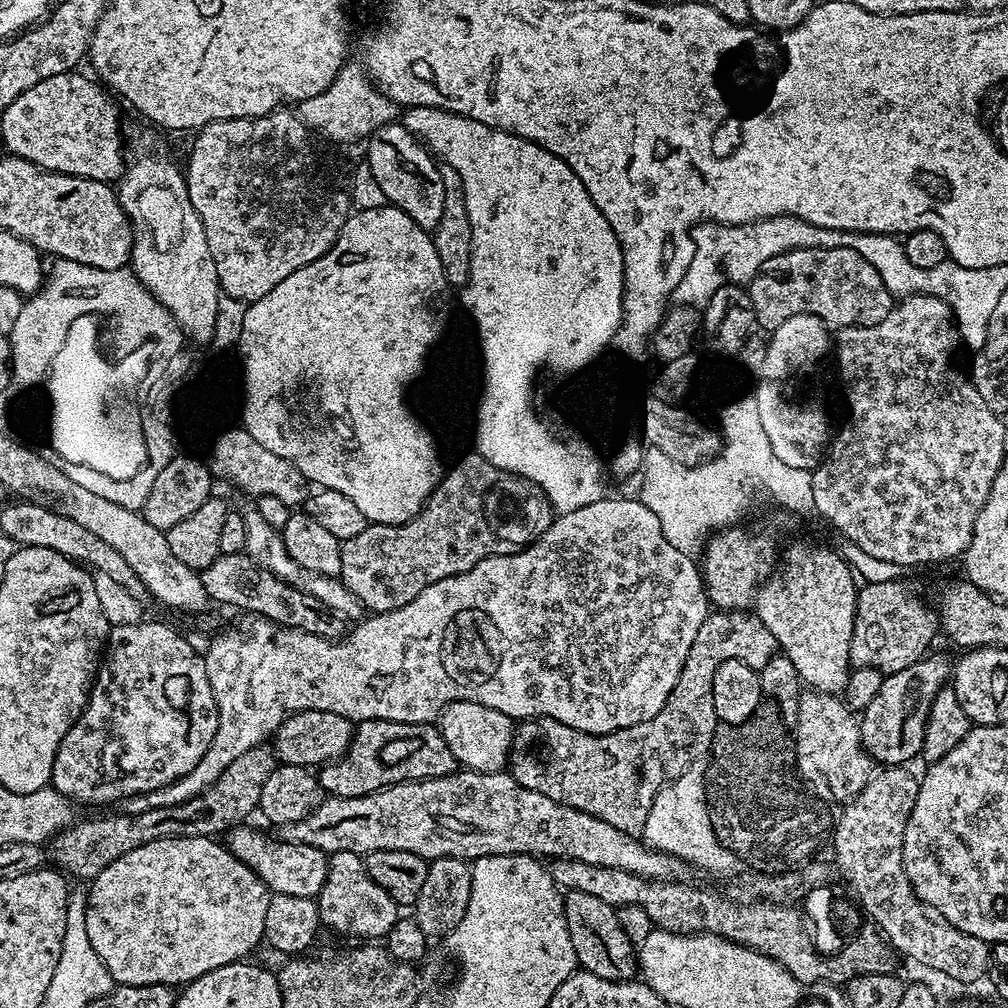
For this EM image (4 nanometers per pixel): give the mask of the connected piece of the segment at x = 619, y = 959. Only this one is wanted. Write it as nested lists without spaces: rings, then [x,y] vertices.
[[[568,892],[563,897],[564,921],[570,934],[570,943],[574,946],[576,963],[581,969],[598,978],[607,980],[632,980],[638,972],[638,952],[634,947],[634,941],[622,930],[622,922],[618,922],[616,909],[612,905],[602,902],[602,898],[594,898],[594,894],[582,894],[581,892]]]

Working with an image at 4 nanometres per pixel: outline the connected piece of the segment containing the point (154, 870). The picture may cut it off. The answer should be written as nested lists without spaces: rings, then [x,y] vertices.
[[[211,836],[162,838],[154,842],[146,842],[146,846],[138,846],[138,850],[130,850],[126,854],[122,854],[122,858],[110,862],[110,866],[106,866],[106,870],[102,870],[91,880],[89,888],[92,889],[87,889],[86,892],[88,897],[86,934],[90,938],[90,946],[94,946],[98,958],[102,958],[106,970],[112,975],[112,979],[117,985],[150,986],[151,984],[170,984],[183,986],[192,980],[198,979],[202,974],[210,974],[210,970],[218,970],[227,964],[234,964],[251,957],[248,955],[252,951],[255,953],[264,940],[266,906],[270,899],[268,887],[261,882],[258,874],[254,874],[254,870],[250,870],[250,866],[243,864],[227,846],[221,843],[219,839]]]

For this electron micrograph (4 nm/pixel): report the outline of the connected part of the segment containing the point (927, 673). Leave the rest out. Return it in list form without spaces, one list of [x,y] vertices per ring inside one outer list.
[[[925,655],[923,660],[906,666],[906,670],[889,672],[883,677],[881,689],[874,695],[874,700],[862,712],[860,721],[860,745],[868,751],[868,755],[880,766],[904,766],[907,760],[917,759],[922,750],[922,738],[924,728],[928,725],[928,706],[930,692],[924,687],[929,684],[932,690],[939,690],[949,683],[950,664],[947,664],[940,656]]]

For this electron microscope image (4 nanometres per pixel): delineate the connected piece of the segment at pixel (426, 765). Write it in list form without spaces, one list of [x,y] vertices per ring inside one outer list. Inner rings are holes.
[[[361,720],[355,725],[347,752],[323,765],[319,769],[318,779],[321,789],[328,796],[354,798],[377,792],[380,788],[388,788],[391,784],[449,776],[457,768],[454,754],[450,754],[450,746],[446,746],[439,727],[432,724],[403,724],[393,720]]]

